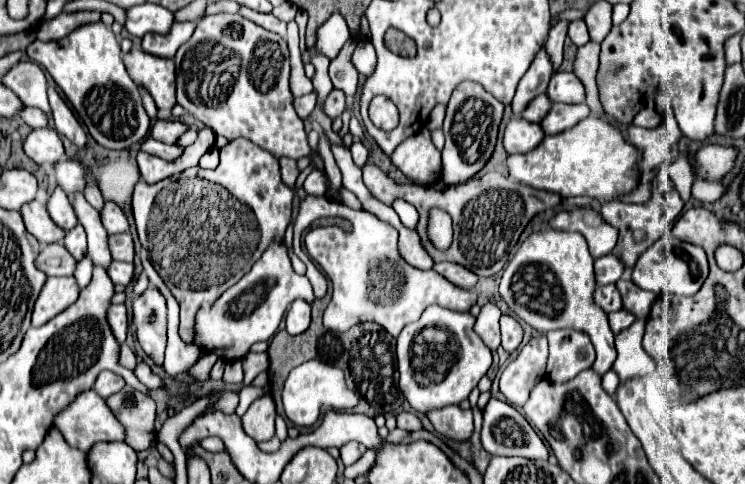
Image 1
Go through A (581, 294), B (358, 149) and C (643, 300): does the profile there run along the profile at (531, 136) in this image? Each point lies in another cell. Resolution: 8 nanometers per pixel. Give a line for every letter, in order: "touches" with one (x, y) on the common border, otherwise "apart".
A: apart
B: apart
C: apart

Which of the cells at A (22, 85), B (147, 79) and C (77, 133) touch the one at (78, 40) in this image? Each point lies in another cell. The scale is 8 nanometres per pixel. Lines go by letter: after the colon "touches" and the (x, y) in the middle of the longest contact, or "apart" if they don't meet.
A: touches (38, 64)
B: touches (128, 73)
C: touches (66, 101)

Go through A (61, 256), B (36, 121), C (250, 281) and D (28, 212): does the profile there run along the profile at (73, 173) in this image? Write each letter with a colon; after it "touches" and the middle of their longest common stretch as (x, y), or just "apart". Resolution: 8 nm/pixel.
A: apart
B: apart
C: apart
D: apart

